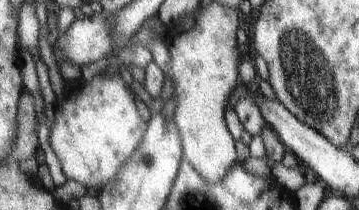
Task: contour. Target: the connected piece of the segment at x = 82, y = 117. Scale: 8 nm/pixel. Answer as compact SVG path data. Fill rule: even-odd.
M119 73L94 75L91 81L81 81L72 91L76 91L73 99L67 99L66 94L61 107L55 106L49 142L60 159L62 172L100 194L141 147L149 121L140 116L136 96Z

